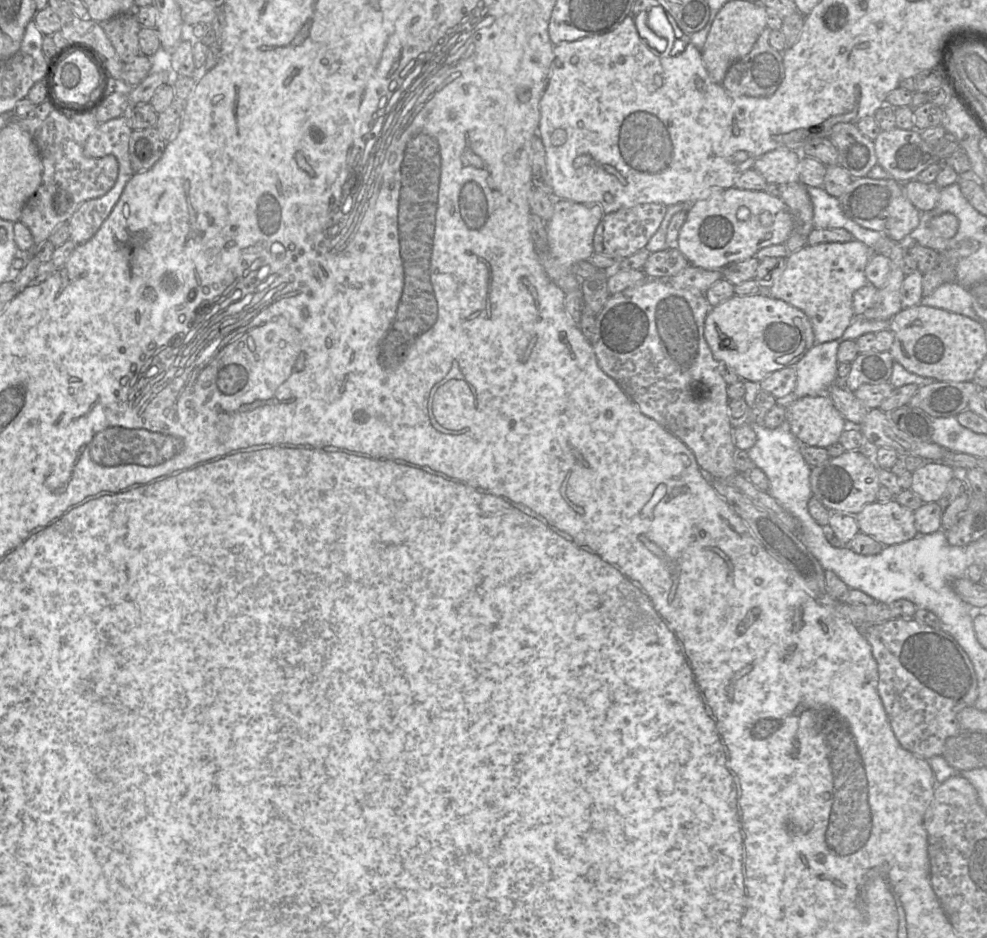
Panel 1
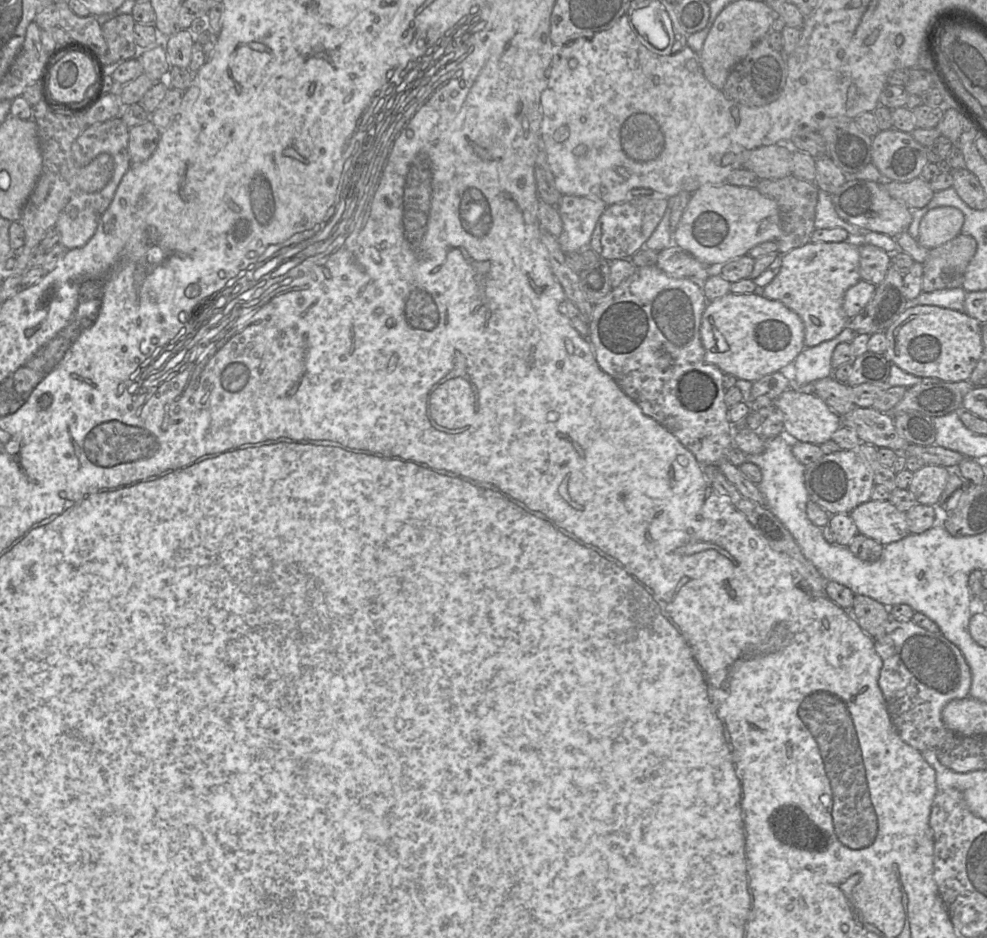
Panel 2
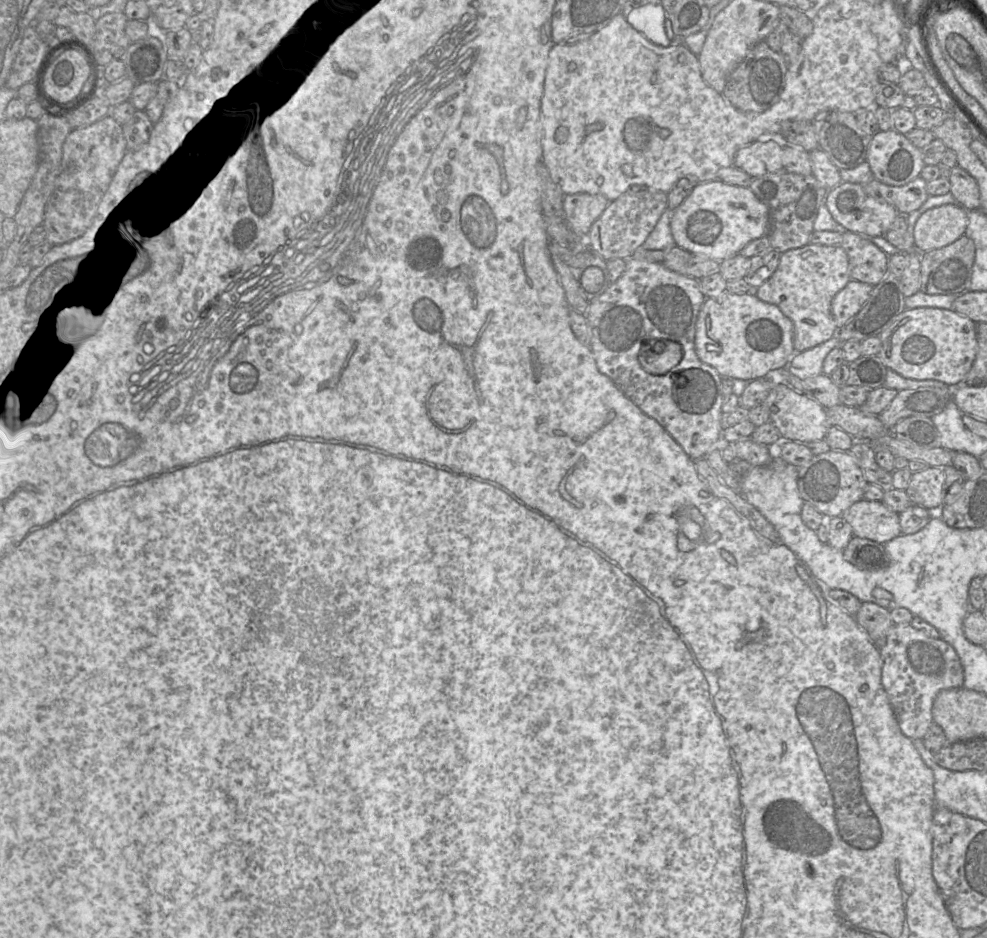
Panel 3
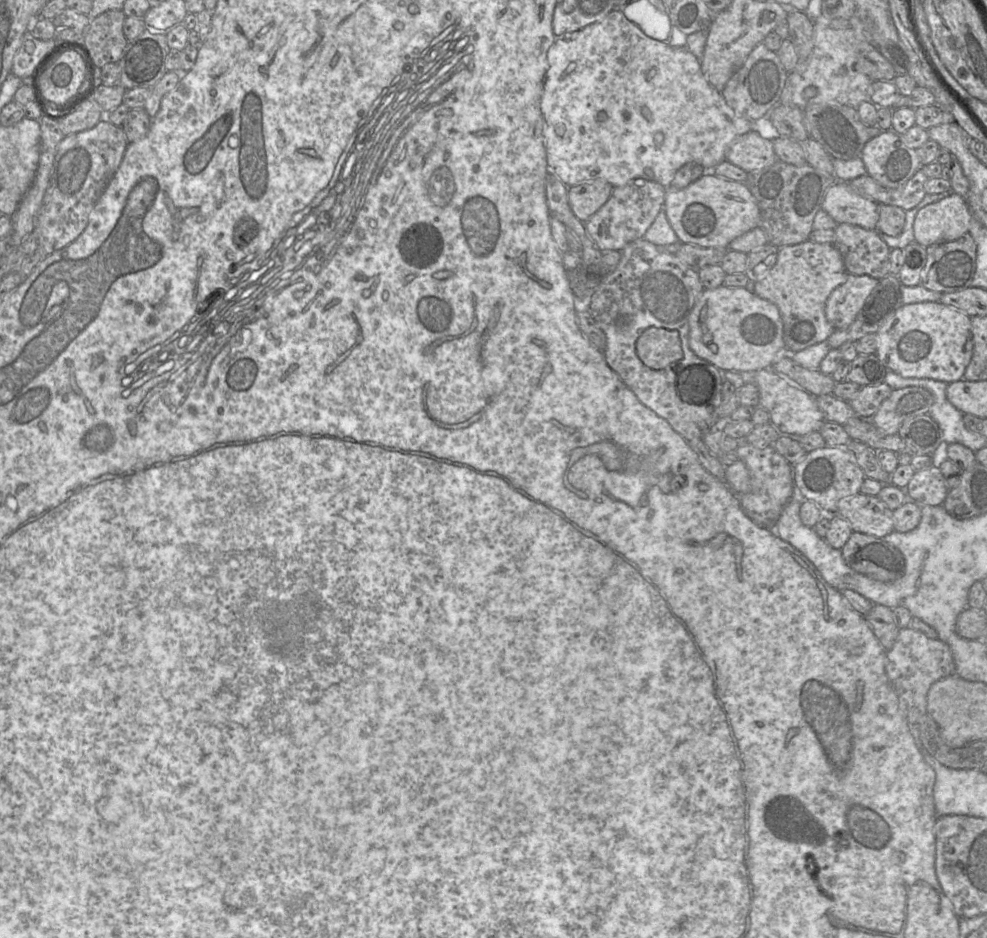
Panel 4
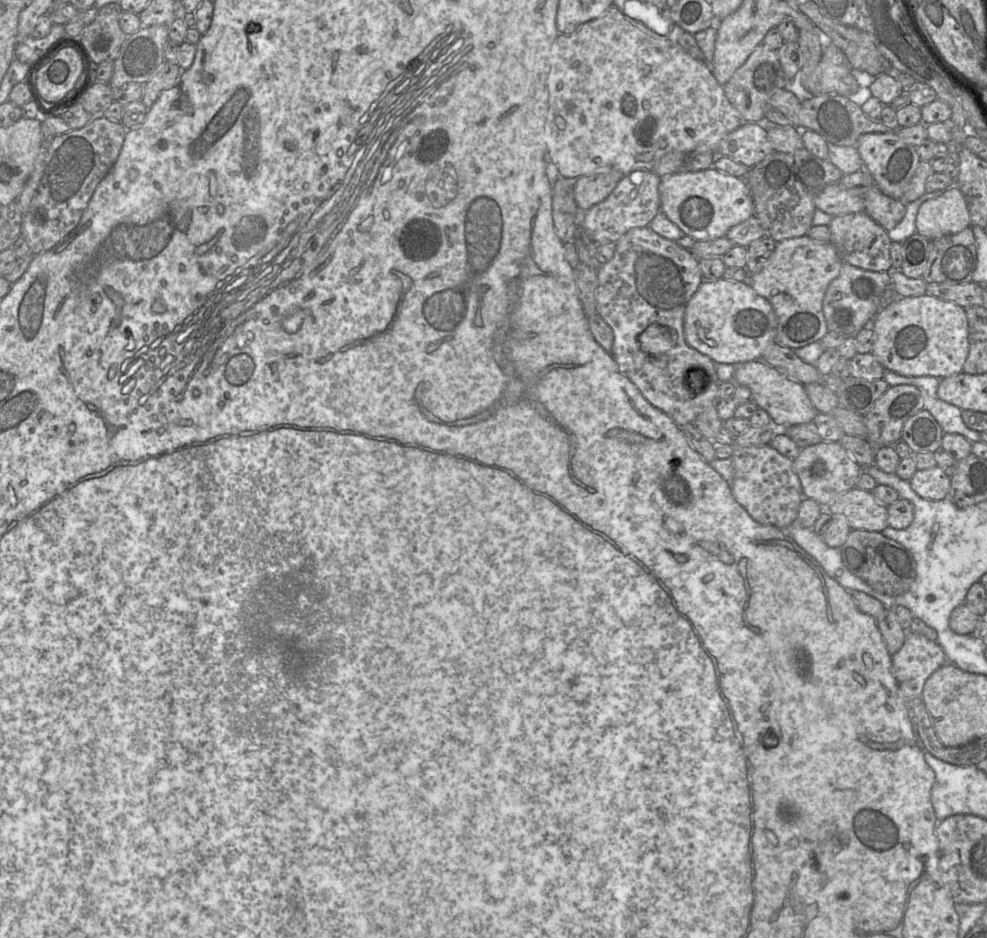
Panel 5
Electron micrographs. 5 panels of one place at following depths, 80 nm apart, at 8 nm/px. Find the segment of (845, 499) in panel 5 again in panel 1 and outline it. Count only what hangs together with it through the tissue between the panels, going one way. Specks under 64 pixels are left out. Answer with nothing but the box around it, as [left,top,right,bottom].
[854,500,918,547]

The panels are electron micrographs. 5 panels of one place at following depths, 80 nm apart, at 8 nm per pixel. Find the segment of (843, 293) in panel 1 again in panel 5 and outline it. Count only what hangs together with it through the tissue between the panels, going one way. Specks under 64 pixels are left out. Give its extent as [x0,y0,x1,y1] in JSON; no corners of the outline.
[751,235,843,350]

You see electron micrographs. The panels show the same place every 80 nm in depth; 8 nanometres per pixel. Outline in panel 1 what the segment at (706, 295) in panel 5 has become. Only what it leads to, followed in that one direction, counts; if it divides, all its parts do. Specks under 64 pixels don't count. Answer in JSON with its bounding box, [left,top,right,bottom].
[704,294,815,383]

